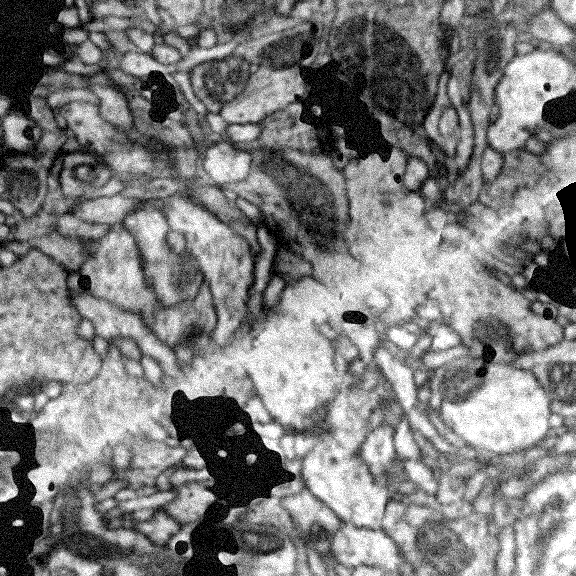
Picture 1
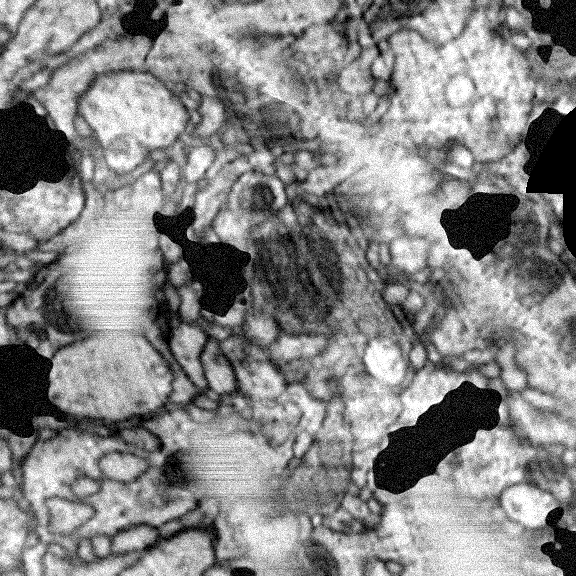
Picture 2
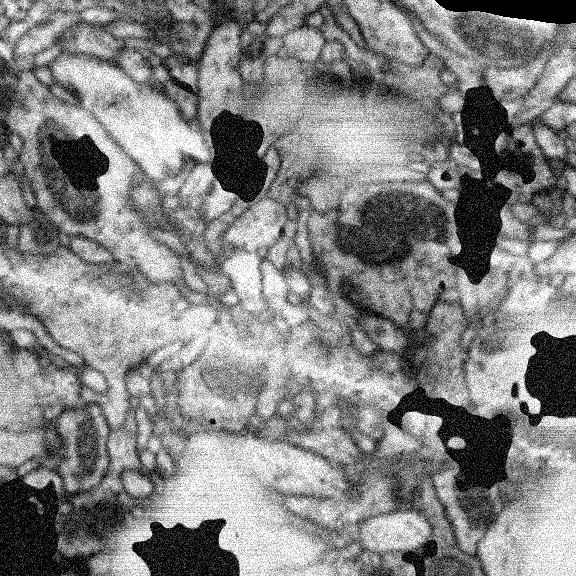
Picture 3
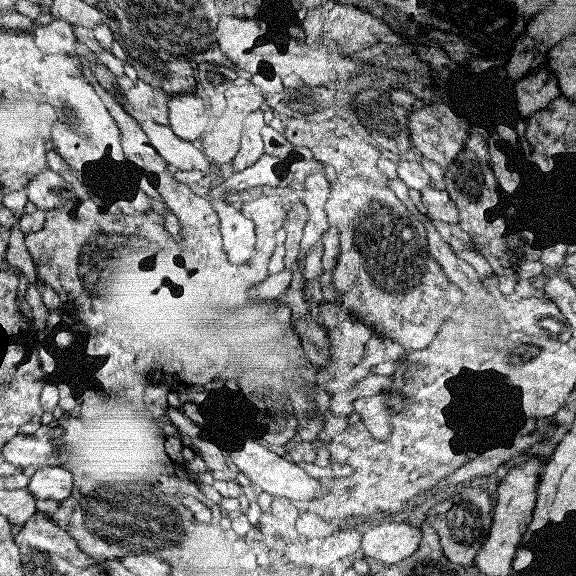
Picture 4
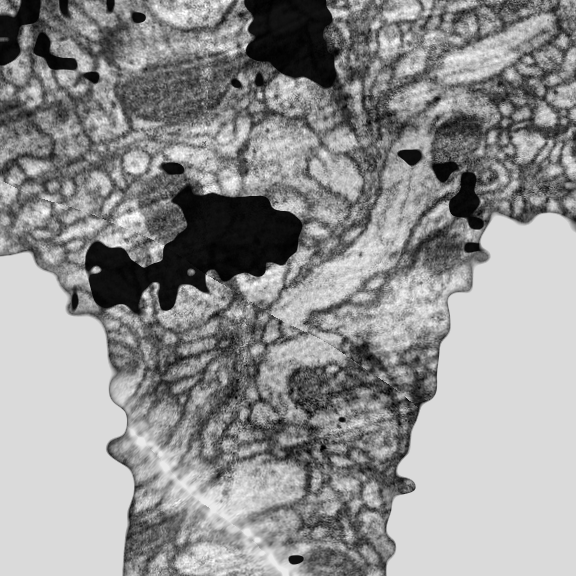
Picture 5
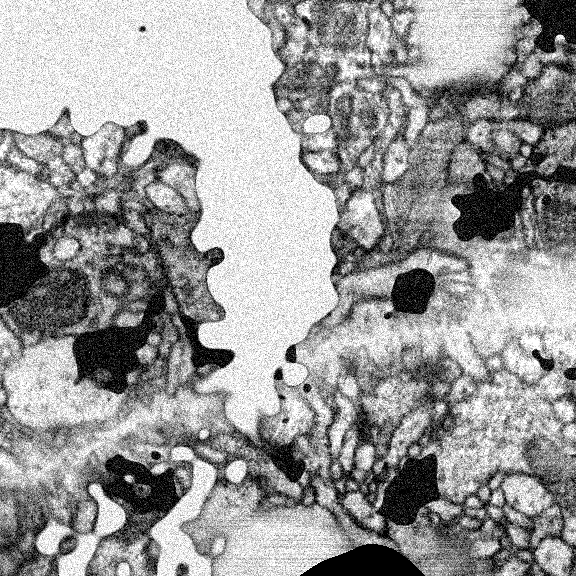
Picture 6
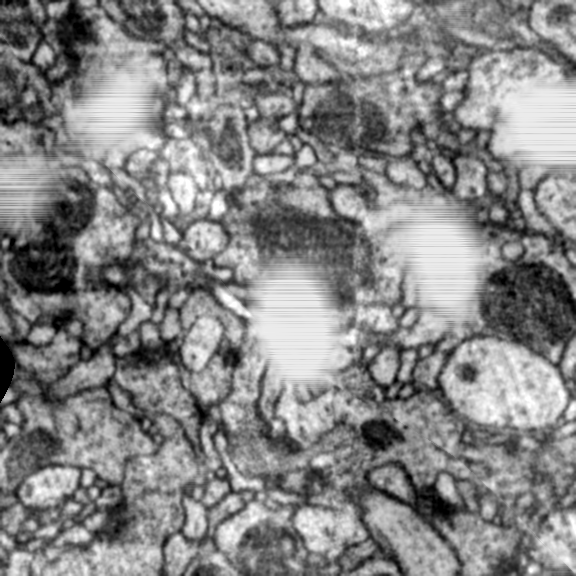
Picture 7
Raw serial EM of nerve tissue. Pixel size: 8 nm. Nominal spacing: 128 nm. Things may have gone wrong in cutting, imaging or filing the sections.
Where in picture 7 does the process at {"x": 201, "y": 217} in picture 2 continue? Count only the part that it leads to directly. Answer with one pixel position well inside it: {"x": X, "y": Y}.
{"x": 290, "y": 243}

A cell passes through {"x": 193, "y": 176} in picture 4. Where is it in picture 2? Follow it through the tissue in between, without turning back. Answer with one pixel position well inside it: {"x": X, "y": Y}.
{"x": 309, "y": 161}

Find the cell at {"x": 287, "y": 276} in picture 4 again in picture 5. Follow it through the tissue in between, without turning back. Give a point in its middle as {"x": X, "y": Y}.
{"x": 259, "y": 294}

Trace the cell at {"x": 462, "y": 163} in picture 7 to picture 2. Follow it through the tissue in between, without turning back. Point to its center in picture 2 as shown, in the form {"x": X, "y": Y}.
{"x": 147, "y": 193}

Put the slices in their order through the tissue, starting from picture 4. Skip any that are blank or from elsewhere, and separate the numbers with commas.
4, 3, 5, 1, 6, 7, 2

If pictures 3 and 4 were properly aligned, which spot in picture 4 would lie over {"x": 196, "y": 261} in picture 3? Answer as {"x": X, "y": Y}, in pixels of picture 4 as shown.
{"x": 209, "y": 240}

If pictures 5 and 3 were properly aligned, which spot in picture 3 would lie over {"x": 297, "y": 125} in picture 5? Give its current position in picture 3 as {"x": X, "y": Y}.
{"x": 279, "y": 155}

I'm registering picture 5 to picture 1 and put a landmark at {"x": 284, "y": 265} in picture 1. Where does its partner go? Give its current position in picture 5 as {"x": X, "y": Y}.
{"x": 280, "y": 276}

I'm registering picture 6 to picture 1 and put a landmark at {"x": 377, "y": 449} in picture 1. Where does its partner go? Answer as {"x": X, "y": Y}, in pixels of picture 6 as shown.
{"x": 211, "y": 457}

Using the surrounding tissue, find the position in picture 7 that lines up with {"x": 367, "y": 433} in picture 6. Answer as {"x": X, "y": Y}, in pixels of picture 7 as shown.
{"x": 209, "y": 427}

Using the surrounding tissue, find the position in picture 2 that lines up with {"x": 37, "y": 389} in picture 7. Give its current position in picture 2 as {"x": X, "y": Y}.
{"x": 551, "y": 405}

